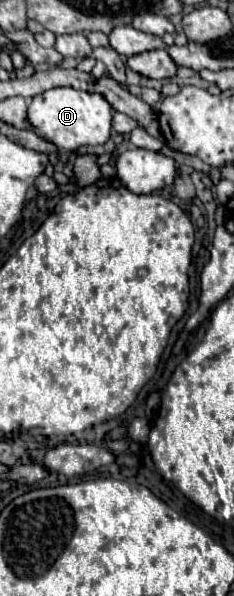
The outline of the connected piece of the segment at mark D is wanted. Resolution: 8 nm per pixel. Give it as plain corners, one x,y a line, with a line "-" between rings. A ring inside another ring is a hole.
51,88
43,94
35,96
29,104
29,122
33,128
61,150
73,152
81,146
97,146
109,140
111,136
111,104
103,98
103,94
93,94
75,88

